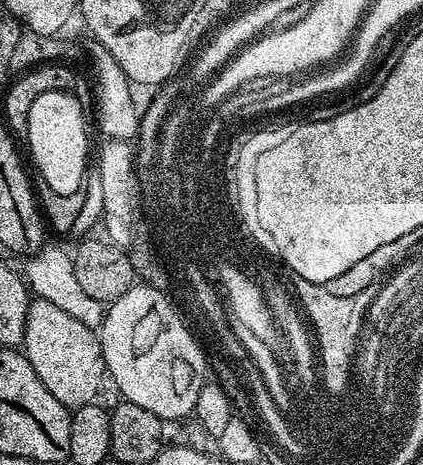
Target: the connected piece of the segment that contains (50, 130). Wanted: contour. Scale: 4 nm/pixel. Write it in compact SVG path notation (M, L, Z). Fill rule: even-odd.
M57 91L38 95L34 99L34 107L30 107L30 119L28 120L28 149L32 152L32 161L40 172L40 177L45 181L47 188L53 193L79 193L84 181L84 168L88 165L88 125L84 122L84 109L79 97L73 97L71 93Z

